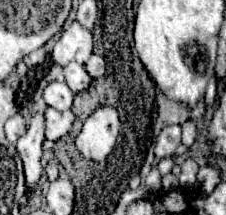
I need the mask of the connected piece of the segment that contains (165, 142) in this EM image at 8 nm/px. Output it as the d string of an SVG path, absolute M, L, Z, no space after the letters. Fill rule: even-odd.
M166 126L156 140L156 158L172 158L180 144L180 126Z

